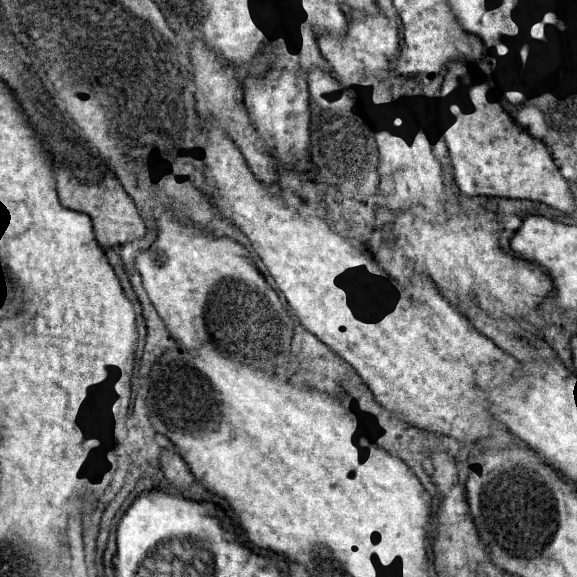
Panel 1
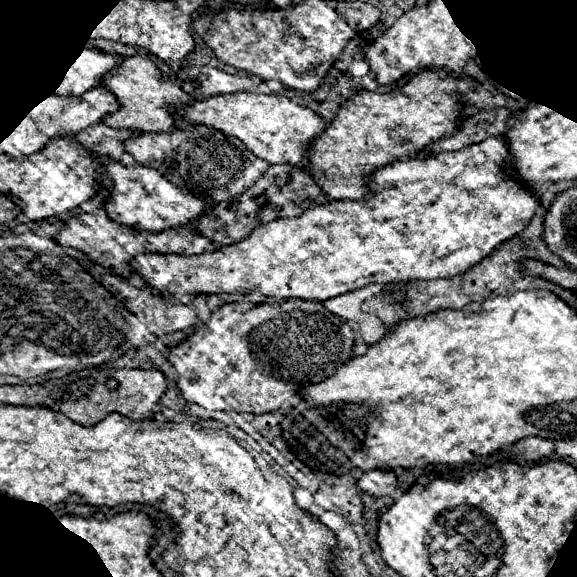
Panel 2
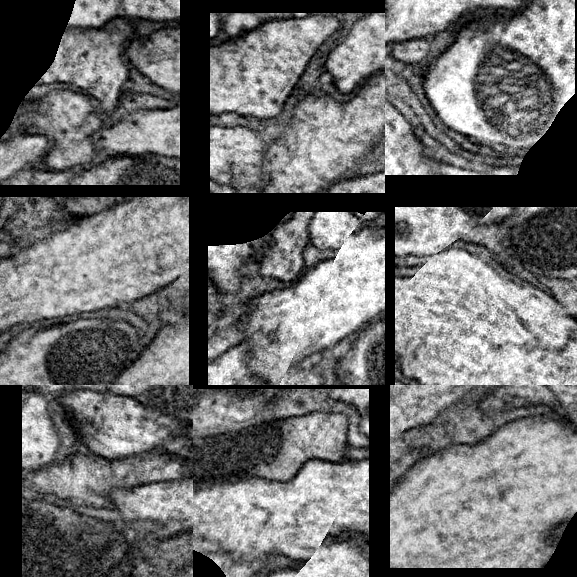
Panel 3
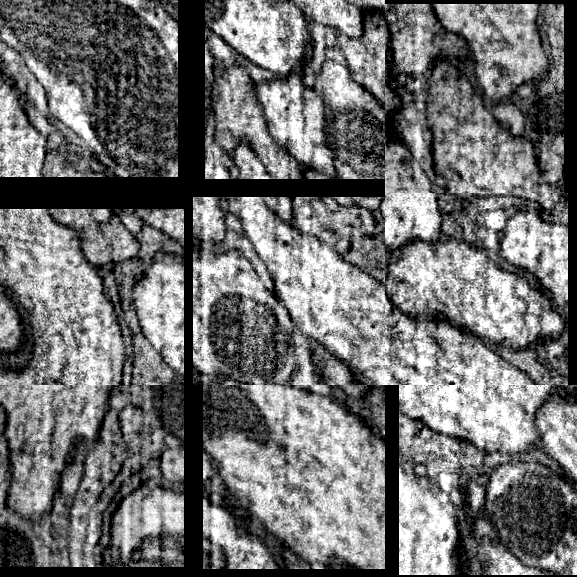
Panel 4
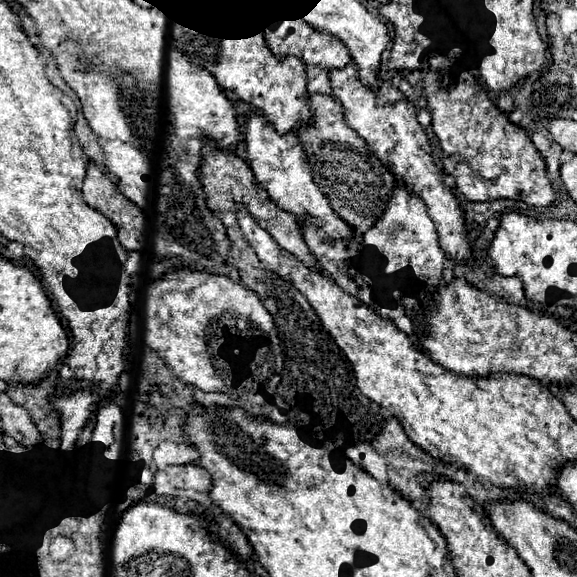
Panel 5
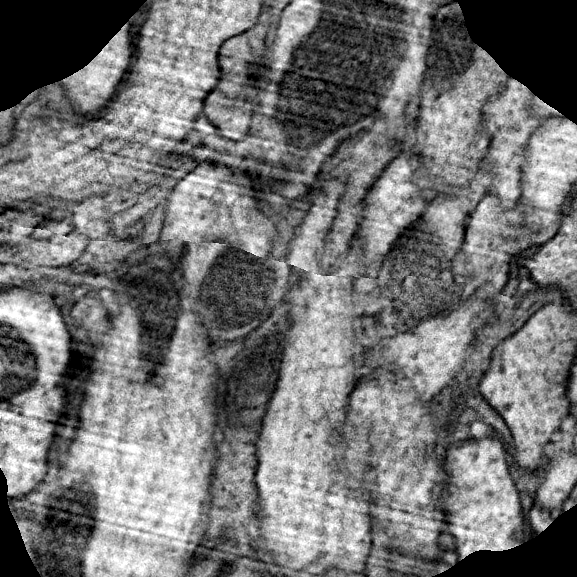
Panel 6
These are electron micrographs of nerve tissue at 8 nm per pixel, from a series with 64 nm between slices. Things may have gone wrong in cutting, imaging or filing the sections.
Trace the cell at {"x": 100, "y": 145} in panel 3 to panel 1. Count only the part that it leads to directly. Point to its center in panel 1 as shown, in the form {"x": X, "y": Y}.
{"x": 410, "y": 175}

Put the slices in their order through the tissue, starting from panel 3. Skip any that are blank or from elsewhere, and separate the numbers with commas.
3, 1, 2, 4, 6, 5

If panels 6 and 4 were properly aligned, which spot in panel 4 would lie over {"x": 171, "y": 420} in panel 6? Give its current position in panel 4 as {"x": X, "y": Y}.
{"x": 333, "y": 461}

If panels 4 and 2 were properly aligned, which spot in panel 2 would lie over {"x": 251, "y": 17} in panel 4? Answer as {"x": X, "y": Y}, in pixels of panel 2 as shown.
{"x": 49, "y": 183}

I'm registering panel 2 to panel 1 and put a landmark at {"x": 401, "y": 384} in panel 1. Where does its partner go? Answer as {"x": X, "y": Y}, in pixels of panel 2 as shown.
{"x": 431, "y": 250}

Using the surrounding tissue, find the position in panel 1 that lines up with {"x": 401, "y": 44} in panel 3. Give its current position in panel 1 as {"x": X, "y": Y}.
{"x": 174, "y": 453}

